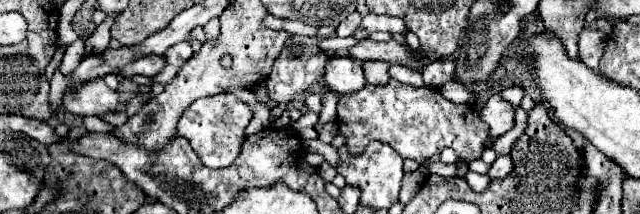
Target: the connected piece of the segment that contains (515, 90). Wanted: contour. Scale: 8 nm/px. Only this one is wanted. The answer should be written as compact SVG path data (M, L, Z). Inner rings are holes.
M512 85L512 87L504 89L500 95L502 95L502 99L504 99L504 101L508 101L510 105L518 107L518 105L520 105L520 101L522 101L522 97L524 97L524 91L522 91L522 87Z

